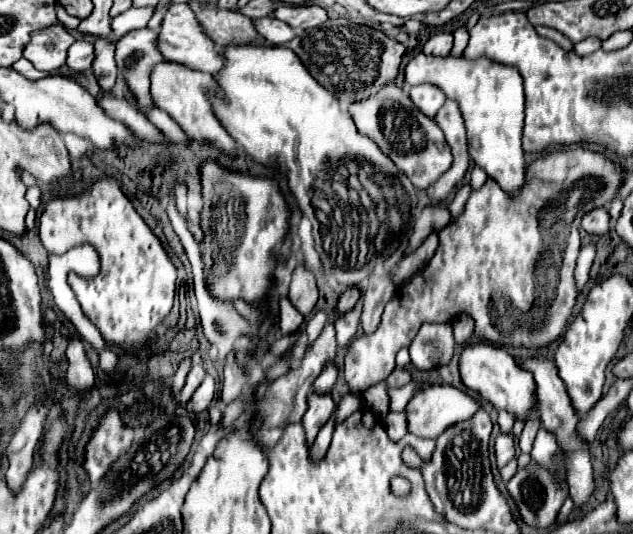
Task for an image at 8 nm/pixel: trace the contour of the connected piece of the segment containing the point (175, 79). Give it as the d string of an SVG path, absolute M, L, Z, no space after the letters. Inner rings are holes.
M163 61L157 63L149 75L151 79L151 99L155 103L155 107L167 111L171 115L171 119L175 119L181 129L185 131L185 135L189 139L197 139L197 141L209 141L215 147L223 149L229 155L237 155L237 145L235 141L227 135L227 131L221 127L221 123L217 121L217 117L211 111L211 103L205 95L207 89L215 89L215 81L211 79L209 73L201 73L189 67L183 67L181 63L175 61Z

